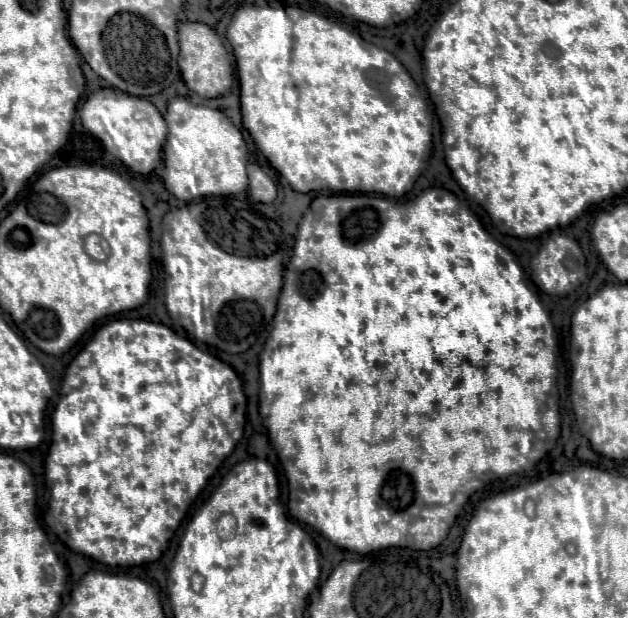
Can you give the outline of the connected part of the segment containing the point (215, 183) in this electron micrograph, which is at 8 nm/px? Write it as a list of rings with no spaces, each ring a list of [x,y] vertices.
[[[175,97],[167,105],[165,121],[169,135],[163,147],[163,181],[169,193],[191,201],[207,195],[237,195],[247,189],[247,145],[241,131],[221,111]]]

